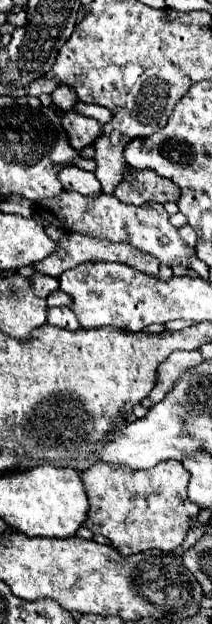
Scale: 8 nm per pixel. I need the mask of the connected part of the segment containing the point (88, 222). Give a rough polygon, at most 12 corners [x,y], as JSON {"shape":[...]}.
{"shape":[[68,193],[36,211],[66,233],[130,243],[188,267],[160,203]]}

